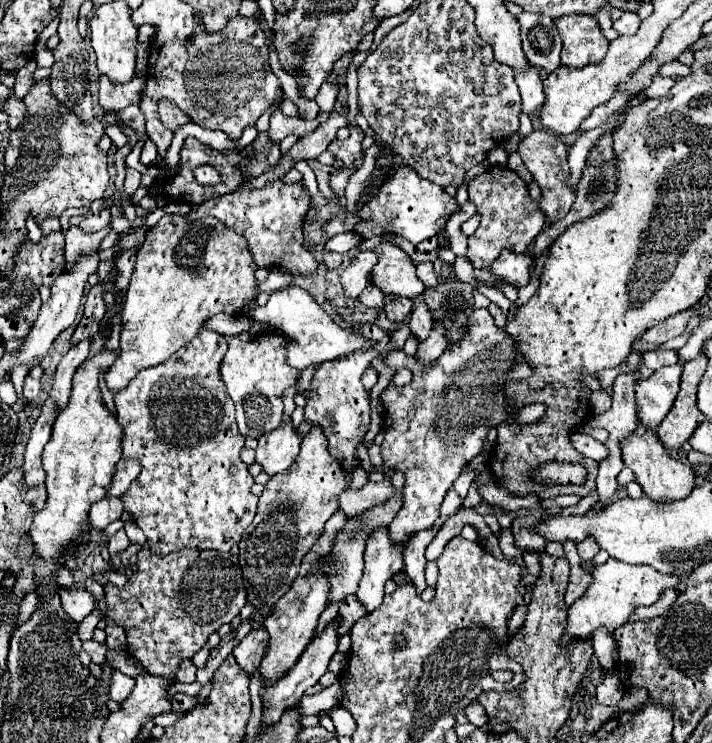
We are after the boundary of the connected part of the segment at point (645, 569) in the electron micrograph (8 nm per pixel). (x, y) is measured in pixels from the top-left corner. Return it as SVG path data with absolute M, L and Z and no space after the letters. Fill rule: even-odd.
M609 558L603 566L595 566L591 576L593 576L593 582L585 590L583 598L575 600L569 606L567 632L563 636L563 642L575 640L575 638L591 638L597 626L607 626L609 630L619 628L621 624L627 622L633 608L649 606L657 602L665 588L675 588L679 584L679 578L673 574L661 574L651 566L629 566L615 558Z

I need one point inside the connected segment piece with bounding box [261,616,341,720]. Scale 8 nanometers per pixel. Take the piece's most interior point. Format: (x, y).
(313, 663)

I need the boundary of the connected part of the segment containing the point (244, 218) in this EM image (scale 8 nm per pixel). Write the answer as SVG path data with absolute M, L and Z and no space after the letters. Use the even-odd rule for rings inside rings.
M245 168L243 170L243 182L241 186L225 196L209 198L207 202L199 204L191 210L189 220L199 220L203 216L215 216L223 224L229 224L235 228L241 236L247 238L249 250L253 254L253 260L261 268L285 268L289 274L301 274L301 276L313 276L317 274L319 262L315 260L309 244L305 242L305 214L311 204L311 194L305 188L303 182L285 184L283 180L273 180L265 184L263 188L251 186L251 176Z

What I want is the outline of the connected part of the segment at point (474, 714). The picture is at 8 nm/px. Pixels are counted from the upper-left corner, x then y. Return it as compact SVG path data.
M479 702L469 704L469 706L465 708L465 716L467 716L467 720L469 720L471 724L475 724L475 726L483 726L483 724L487 724L485 708L483 708Z

